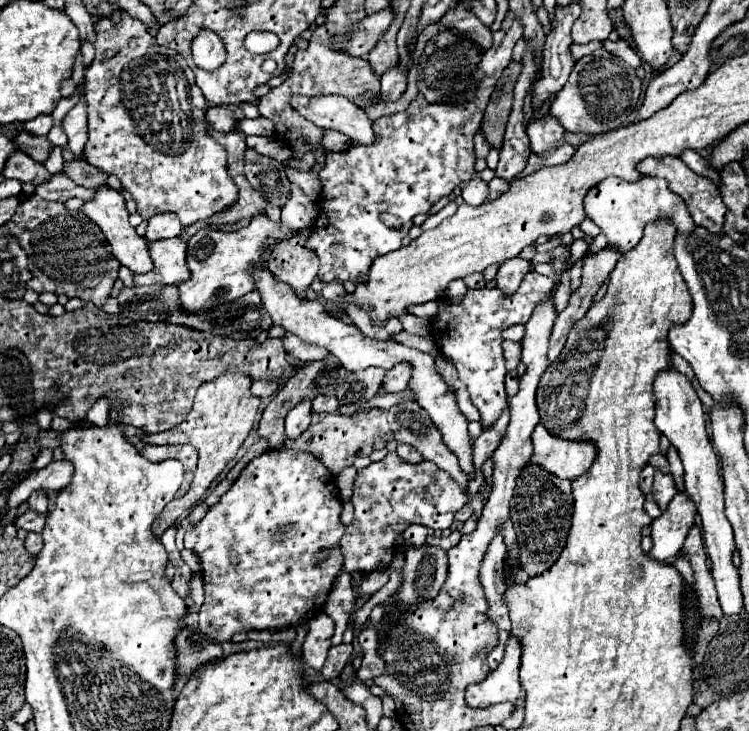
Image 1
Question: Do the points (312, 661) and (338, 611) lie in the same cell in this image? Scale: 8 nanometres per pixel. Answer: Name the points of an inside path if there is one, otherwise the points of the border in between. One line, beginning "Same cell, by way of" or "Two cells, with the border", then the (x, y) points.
Two cells, with the border (323, 612), (325, 612), (333, 621), (335, 621), (336, 627), (333, 638), (331, 639), (332, 645)

